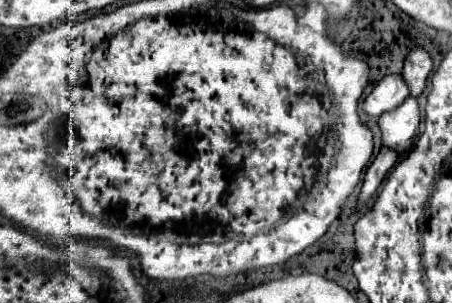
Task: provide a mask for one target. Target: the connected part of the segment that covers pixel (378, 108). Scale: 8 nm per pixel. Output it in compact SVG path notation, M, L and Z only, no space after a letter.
M386 76L364 100L362 110L368 118L378 120L384 112L398 108L408 98L408 88L404 86L402 76Z

